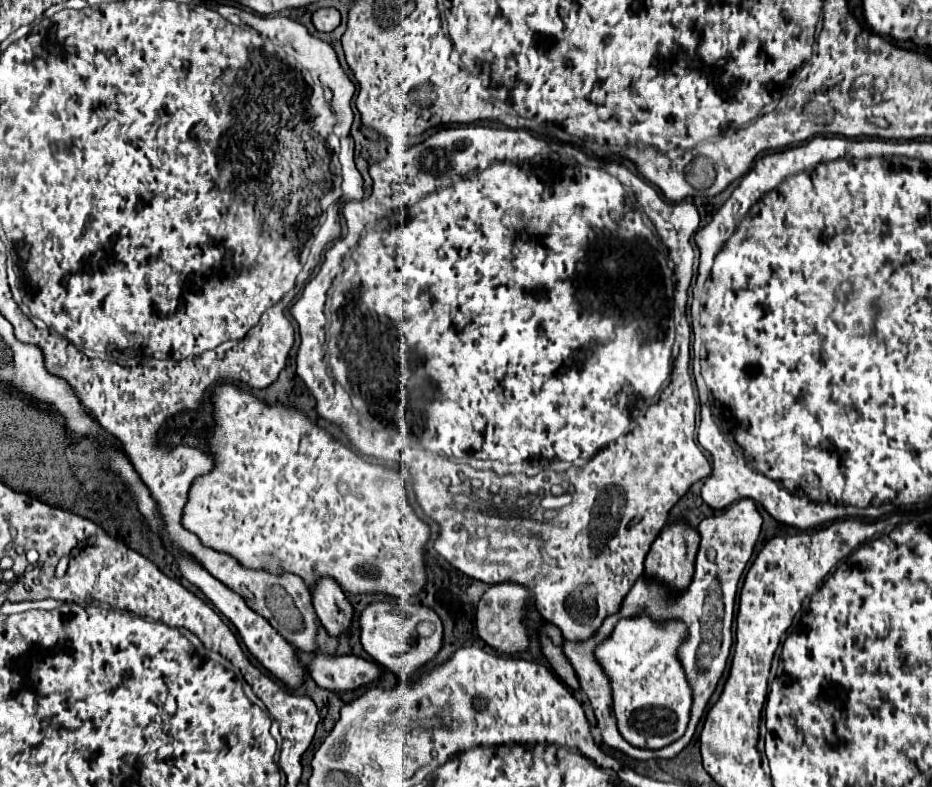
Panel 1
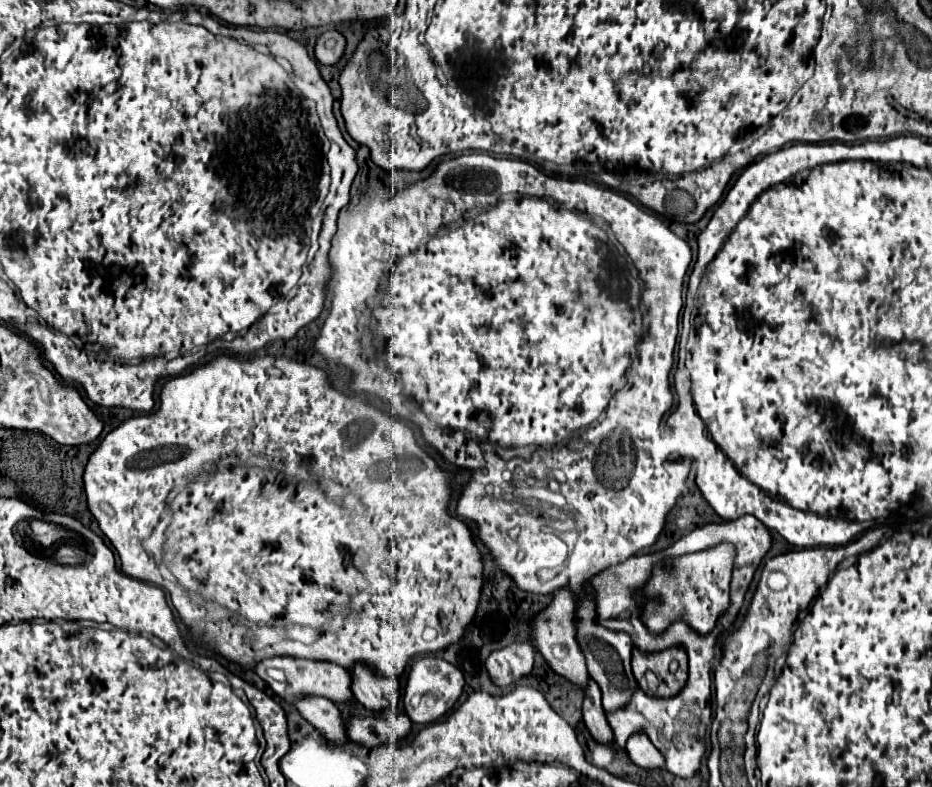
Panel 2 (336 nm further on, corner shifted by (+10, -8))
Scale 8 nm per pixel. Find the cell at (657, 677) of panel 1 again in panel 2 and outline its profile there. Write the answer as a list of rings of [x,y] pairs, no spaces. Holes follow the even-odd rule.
[[[637,734],[637,736],[631,736],[627,740],[627,746],[625,746],[629,758],[633,764],[641,766],[641,768],[647,768],[647,770],[653,770],[653,768],[663,768],[665,766],[665,758],[663,754],[647,740],[647,736],[643,734]]]

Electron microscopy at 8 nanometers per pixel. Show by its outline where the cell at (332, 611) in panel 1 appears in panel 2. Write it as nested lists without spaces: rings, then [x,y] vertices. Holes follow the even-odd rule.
[[[357,664],[351,670],[351,678],[353,678],[351,688],[353,688],[357,702],[361,702],[371,712],[391,710],[401,698],[401,690],[395,680],[381,678],[367,666]]]

